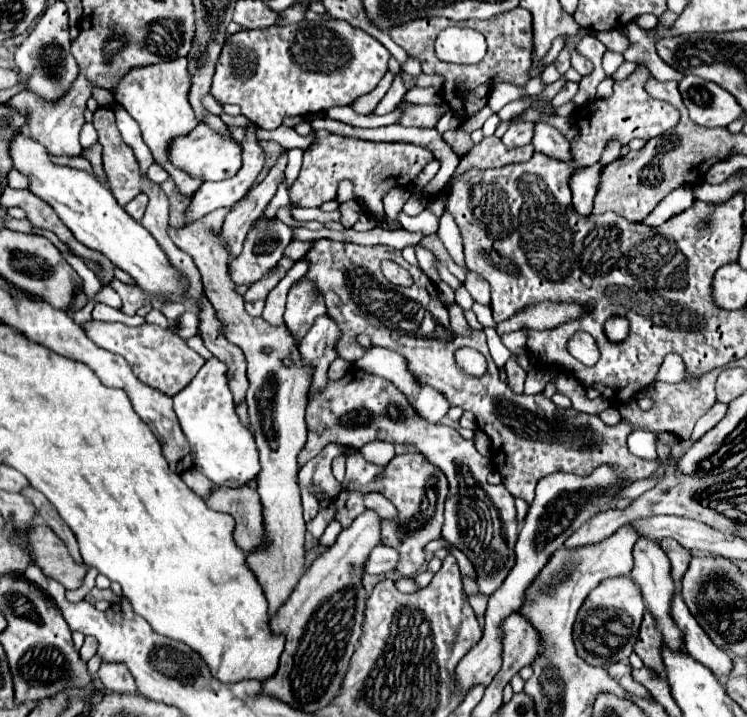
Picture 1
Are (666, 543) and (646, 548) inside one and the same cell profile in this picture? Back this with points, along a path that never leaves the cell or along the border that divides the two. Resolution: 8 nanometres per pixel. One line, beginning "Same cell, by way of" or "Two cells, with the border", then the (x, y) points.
Two cells, with the border (659, 541), (659, 544), (661, 545), (663, 552), (665, 552), (665, 554), (669, 557), (671, 563), (671, 576), (678, 585)

